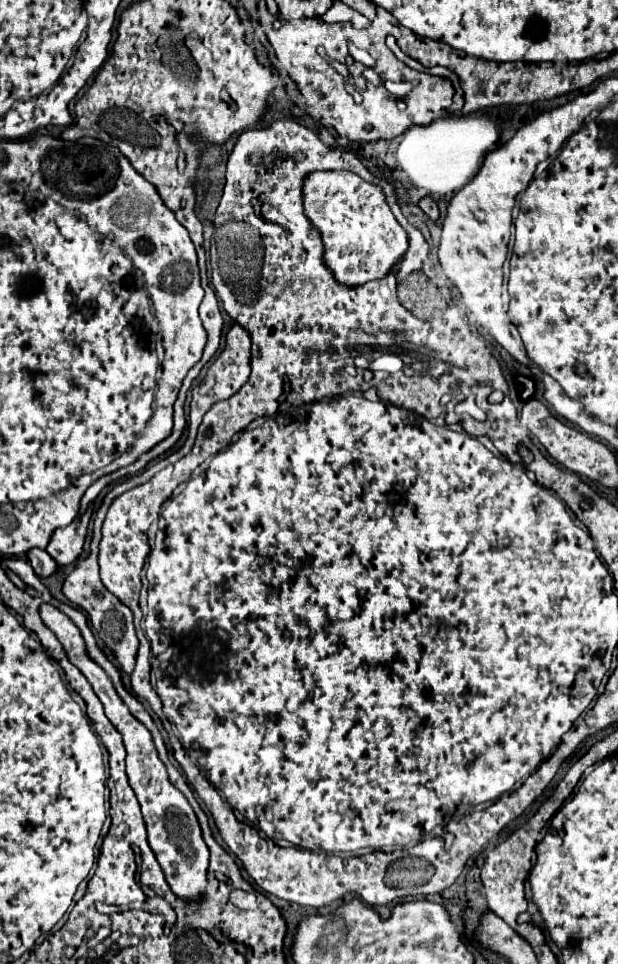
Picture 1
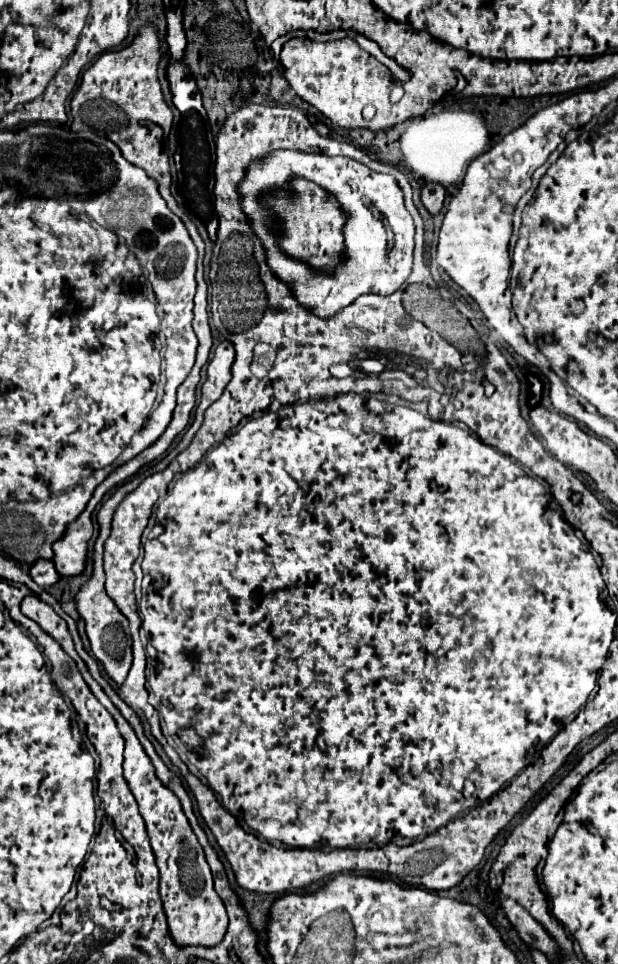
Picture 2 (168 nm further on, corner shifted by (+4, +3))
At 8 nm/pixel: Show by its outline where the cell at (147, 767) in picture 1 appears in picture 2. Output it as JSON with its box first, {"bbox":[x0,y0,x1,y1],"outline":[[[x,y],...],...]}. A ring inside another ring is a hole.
{"bbox":[22,596,228,946],"outline":[[[28,596],[22,602],[22,612],[34,620],[44,632],[48,632],[62,648],[64,652],[74,658],[74,662],[78,664],[78,670],[82,674],[82,678],[86,680],[88,688],[92,690],[92,694],[100,700],[100,704],[110,712],[110,716],[116,720],[118,730],[122,734],[122,738],[126,740],[126,750],[124,750],[124,778],[138,802],[140,814],[146,822],[146,830],[150,836],[150,844],[156,856],[156,866],[160,873],[159,894],[166,910],[166,918],[168,918],[168,928],[170,928],[170,936],[174,938],[176,944],[180,946],[190,946],[190,944],[202,944],[202,946],[214,946],[222,940],[226,926],[228,926],[228,916],[226,916],[226,908],[220,900],[220,896],[214,890],[212,884],[212,872],[210,866],[204,858],[204,850],[196,840],[196,834],[192,832],[188,818],[184,816],[182,808],[180,808],[180,800],[178,796],[170,790],[164,788],[164,784],[160,784],[156,770],[150,762],[150,758],[146,756],[142,744],[138,742],[130,722],[120,714],[120,710],[110,702],[110,698],[104,694],[104,690],[100,688],[100,684],[90,676],[84,660],[78,656],[78,652],[74,650],[74,642],[72,636],[66,628],[66,622],[52,610],[50,604],[42,602],[38,596]]]}

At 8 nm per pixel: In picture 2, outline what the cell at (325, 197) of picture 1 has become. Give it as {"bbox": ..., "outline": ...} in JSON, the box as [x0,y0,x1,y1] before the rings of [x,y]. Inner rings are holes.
{"bbox":[266,150,414,318],"outline":[[[278,150],[276,156],[282,158],[278,170],[280,184],[276,184],[276,188],[284,188],[296,178],[310,180],[330,196],[334,196],[346,216],[342,228],[344,252],[340,252],[340,264],[336,264],[336,272],[328,276],[324,276],[324,272],[316,272],[316,268],[308,266],[304,260],[280,252],[280,246],[274,246],[270,250],[266,244],[268,266],[280,276],[280,280],[292,284],[292,290],[296,292],[300,304],[326,318],[364,292],[392,294],[394,290],[398,290],[412,270],[414,222],[404,208],[402,190],[396,184],[394,176],[372,172],[364,164],[340,156],[330,158],[324,154],[302,154],[298,150]],[[308,278],[312,278],[312,284],[308,284]]]}

